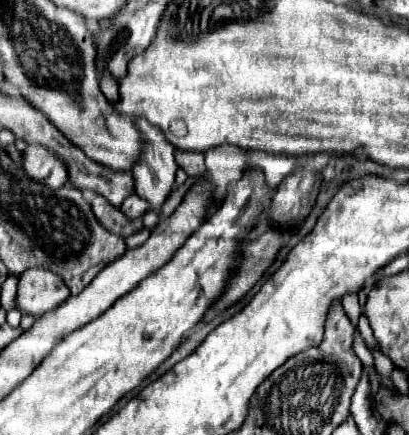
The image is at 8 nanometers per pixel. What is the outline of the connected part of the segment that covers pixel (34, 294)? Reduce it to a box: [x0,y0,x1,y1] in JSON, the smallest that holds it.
[17,267,71,317]

